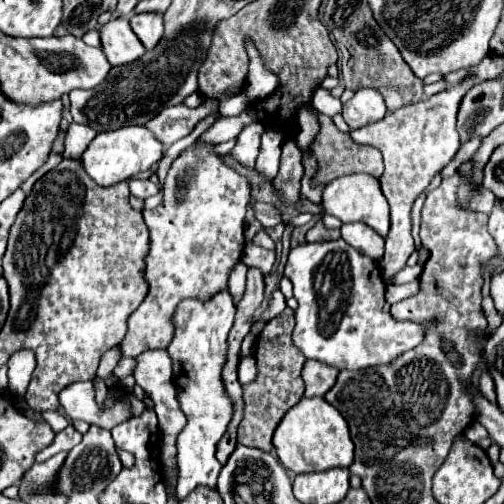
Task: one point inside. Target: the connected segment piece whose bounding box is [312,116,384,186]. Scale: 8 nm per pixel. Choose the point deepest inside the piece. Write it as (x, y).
(338, 155)

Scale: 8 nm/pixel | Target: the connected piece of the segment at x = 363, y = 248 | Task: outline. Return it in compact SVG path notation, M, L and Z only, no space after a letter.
M354 222L354 224L344 224L340 230L342 230L342 238L350 246L354 246L362 254L370 256L372 260L384 256L384 238L370 226L366 226L362 222Z

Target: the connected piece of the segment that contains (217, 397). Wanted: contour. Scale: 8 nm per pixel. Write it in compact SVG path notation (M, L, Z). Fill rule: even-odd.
M222 290L210 302L204 302L204 304L198 300L180 302L176 316L174 316L176 336L174 336L172 344L168 346L168 354L174 360L174 368L178 368L178 372L174 374L174 382L178 388L178 402L182 406L182 412L188 418L188 424L184 426L184 430L178 434L178 440L176 440L176 448L178 448L176 496L178 496L178 500L184 500L196 486L208 486L208 488L216 490L216 480L222 470L222 464L216 460L214 452L216 452L216 442L224 436L224 432L232 420L232 412L234 412L234 402L232 402L230 394L226 392L226 386L222 380L222 368L226 364L226 352L228 352L228 332L234 322L234 312L236 312L236 308L232 304L230 292Z

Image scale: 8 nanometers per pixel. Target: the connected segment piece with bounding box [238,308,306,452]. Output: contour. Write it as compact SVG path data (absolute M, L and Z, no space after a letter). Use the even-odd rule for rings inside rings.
M286 308L282 310L276 318L272 318L262 334L258 336L258 346L256 346L256 366L258 366L258 378L252 384L244 386L244 420L238 428L238 444L258 448L264 452L272 452L272 434L284 414L300 402L304 394L304 382L300 378L302 366L306 362L304 354L294 346L292 342L292 330L294 330L294 310Z

